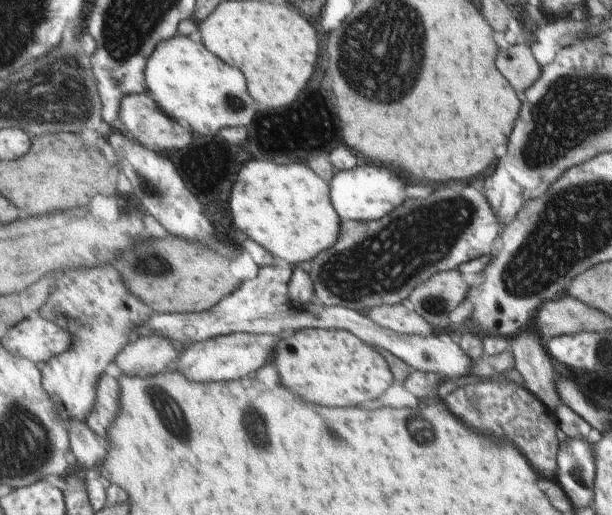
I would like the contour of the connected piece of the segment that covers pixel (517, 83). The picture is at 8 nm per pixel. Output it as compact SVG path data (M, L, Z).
M526 44L509 45L498 56L498 68L518 90L528 90L540 78L540 66Z

